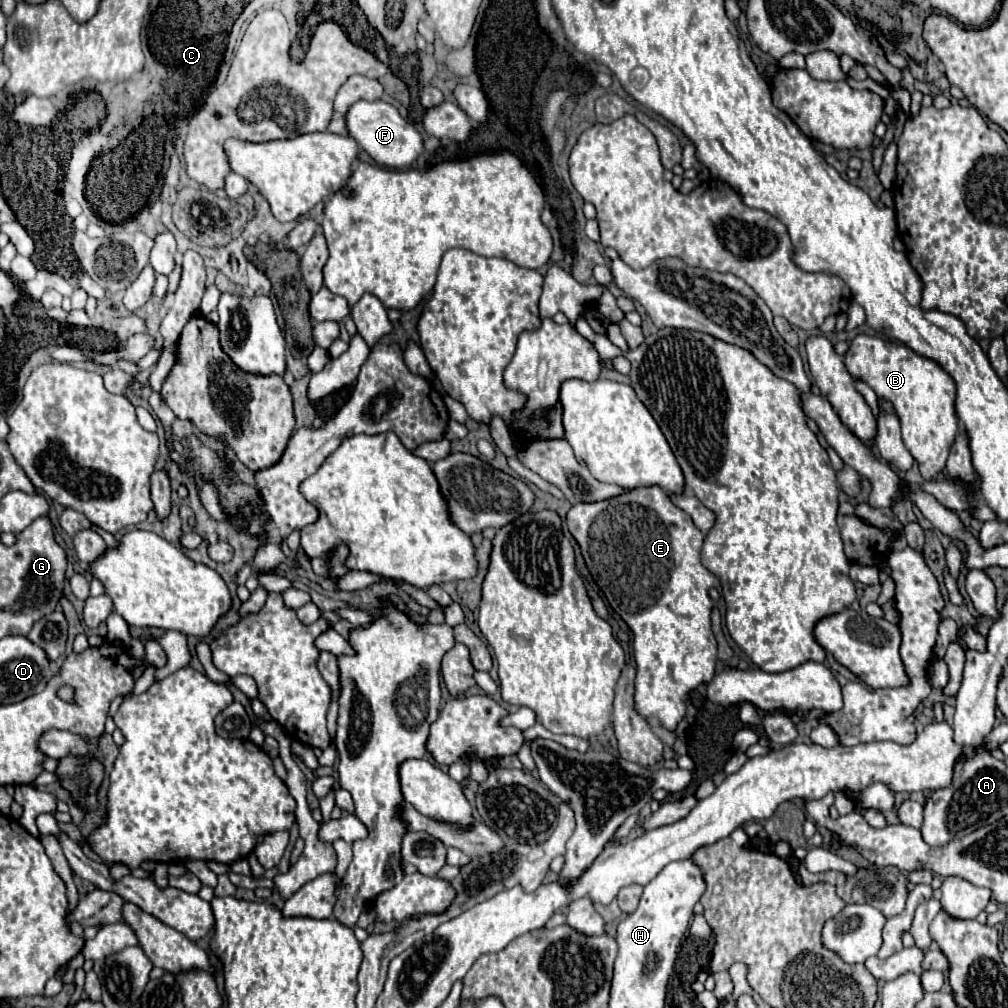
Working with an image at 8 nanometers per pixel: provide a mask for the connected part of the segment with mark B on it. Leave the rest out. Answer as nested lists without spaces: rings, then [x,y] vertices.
[[[857,335],[851,341],[843,363],[853,379],[865,381],[879,399],[893,405],[901,423],[903,443],[907,451],[919,463],[919,473],[923,475],[923,479],[933,479],[945,467],[947,455],[959,431],[959,421],[953,409],[953,379],[935,361],[913,353],[907,345],[871,335]]]

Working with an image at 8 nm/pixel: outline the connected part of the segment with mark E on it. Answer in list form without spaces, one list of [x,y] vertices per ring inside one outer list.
[[[637,487],[633,491],[625,491],[619,497],[613,497],[609,501],[599,501],[599,503],[577,503],[569,509],[567,513],[567,527],[571,531],[571,535],[575,537],[575,541],[581,547],[581,555],[587,563],[587,569],[593,577],[593,581],[597,583],[597,587],[603,591],[603,595],[607,597],[611,609],[629,625],[631,633],[633,633],[633,657],[637,663],[637,679],[635,679],[635,711],[645,717],[645,719],[659,719],[659,723],[669,729],[675,731],[679,721],[685,717],[685,701],[689,697],[691,691],[695,691],[699,685],[709,683],[715,677],[715,667],[717,667],[717,643],[715,637],[711,633],[711,599],[707,595],[709,587],[717,587],[717,577],[713,577],[713,573],[709,573],[709,569],[705,569],[699,561],[699,553],[701,553],[701,545],[703,545],[703,533],[693,525],[691,517],[681,511],[679,507],[675,507],[667,493],[661,487]]]

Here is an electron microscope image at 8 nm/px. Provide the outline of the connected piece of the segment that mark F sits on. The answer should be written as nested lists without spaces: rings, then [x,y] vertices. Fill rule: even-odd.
[[[357,101],[347,113],[347,129],[349,135],[359,143],[363,151],[367,151],[379,165],[393,169],[407,169],[421,153],[423,153],[423,137],[421,133],[409,125],[399,111],[387,101]]]

